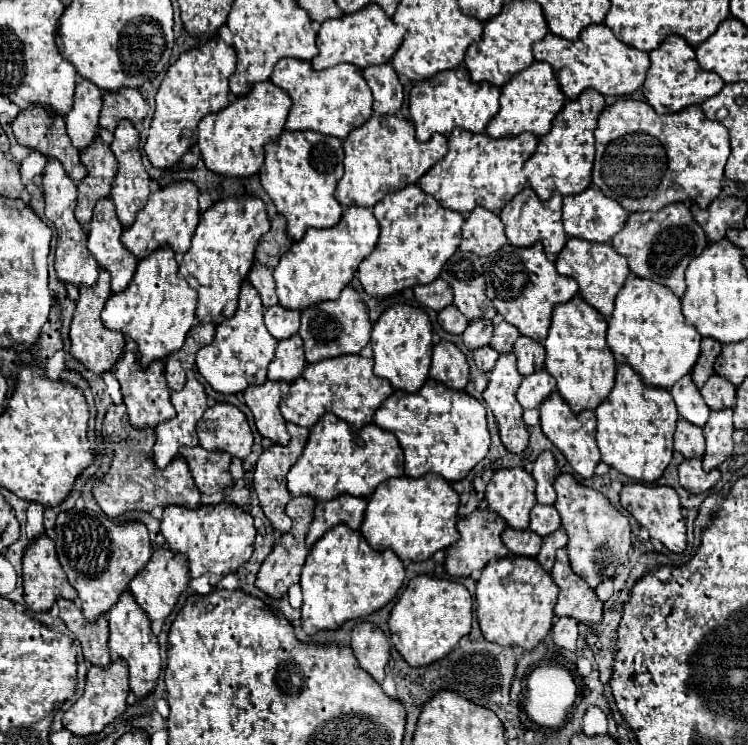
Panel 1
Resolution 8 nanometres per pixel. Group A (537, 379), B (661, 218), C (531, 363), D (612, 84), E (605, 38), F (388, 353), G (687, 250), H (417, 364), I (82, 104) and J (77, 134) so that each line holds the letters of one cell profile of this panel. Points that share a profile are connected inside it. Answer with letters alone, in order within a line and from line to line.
A
B G
C
D E
F H
I J

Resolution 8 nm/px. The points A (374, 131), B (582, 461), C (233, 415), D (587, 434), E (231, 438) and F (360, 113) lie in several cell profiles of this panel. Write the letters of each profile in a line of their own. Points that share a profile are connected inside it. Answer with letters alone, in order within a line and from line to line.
A
B D
C E
F

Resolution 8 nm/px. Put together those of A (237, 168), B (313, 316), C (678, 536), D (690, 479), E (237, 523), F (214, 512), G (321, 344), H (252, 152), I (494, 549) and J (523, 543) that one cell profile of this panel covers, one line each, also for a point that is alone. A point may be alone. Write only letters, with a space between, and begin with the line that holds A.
A H
B G
C
D
E F
I
J

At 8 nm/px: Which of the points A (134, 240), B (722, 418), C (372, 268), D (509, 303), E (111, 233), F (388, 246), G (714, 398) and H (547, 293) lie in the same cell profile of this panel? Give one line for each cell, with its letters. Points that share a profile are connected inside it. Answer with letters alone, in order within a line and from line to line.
A
B
C F
D H
E
G

